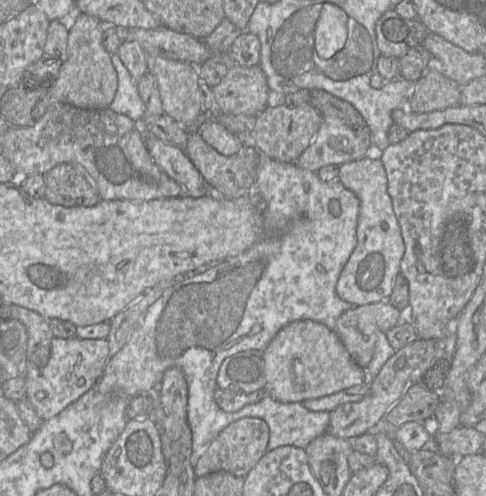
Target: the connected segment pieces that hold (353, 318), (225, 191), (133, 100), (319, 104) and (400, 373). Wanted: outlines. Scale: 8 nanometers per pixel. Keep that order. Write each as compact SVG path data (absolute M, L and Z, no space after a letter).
M380 301L353 306L338 318L335 333L361 368L371 361L378 335L398 325L404 313L388 303Z
M198 132L188 134L184 151L202 175L210 191L220 197L237 199L254 187L260 151L254 145L242 145L232 156L224 156L208 145Z
M117 52L111 55L111 60L117 72L118 87L109 109L118 114L126 115L135 122L140 122L146 107L139 94L138 83L133 80Z
M320 89L310 90L311 104L323 117L343 120L353 129L366 125L361 114L348 102Z
M417 338L410 344L396 350L372 380L368 392L360 401L341 404L329 412L330 420L326 433L352 441L366 432L373 432L388 410L411 385L420 383L426 370L440 356L440 341Z

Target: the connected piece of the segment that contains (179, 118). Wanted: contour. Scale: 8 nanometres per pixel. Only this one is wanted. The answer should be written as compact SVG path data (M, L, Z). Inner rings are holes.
M147 55L148 72L157 80L164 114L183 126L201 113L198 68L188 63Z

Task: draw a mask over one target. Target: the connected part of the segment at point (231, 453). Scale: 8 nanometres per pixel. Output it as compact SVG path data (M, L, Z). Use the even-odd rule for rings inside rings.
M245 417L232 422L217 435L199 458L193 468L195 476L198 478L224 471L236 477L245 478L267 452L268 440L269 427L264 420Z

